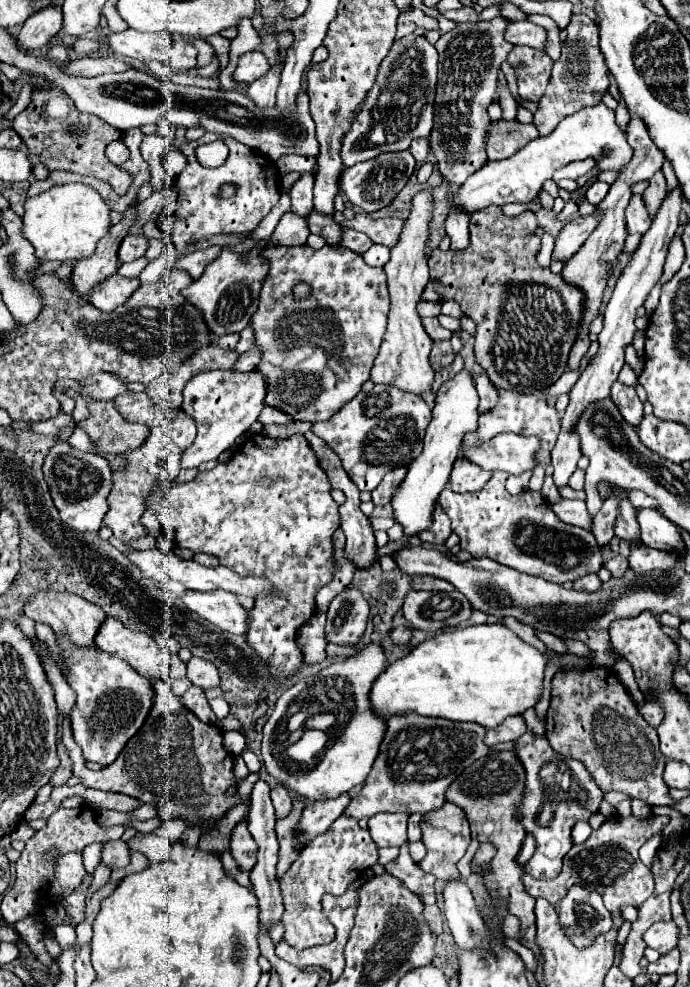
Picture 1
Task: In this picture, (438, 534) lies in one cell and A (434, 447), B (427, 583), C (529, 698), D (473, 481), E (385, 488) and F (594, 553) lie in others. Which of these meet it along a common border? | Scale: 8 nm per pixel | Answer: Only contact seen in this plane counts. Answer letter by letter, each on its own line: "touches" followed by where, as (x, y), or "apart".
A: touches (432, 521)
B: apart
C: apart
D: apart
E: apart
F: touches (447, 516)

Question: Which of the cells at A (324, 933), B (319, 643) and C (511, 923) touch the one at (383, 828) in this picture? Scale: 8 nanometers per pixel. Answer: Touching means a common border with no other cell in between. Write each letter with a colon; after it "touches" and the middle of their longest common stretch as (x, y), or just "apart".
A: touches (372, 839)
B: apart
C: apart

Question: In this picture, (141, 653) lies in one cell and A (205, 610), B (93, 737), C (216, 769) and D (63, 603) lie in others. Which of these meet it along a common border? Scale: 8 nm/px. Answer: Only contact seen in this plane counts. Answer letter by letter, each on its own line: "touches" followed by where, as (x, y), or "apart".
A: apart
B: touches (126, 662)
C: touches (161, 680)
D: touches (98, 633)

